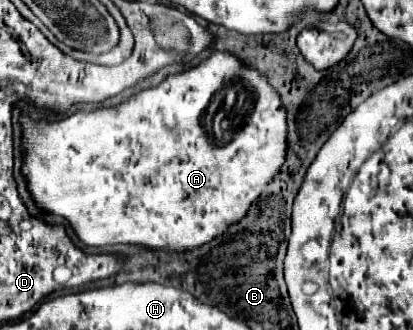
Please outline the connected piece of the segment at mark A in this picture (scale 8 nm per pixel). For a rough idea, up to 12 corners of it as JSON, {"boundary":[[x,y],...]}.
{"boundary":[[229,52],[125,104],[21,116],[87,246],[191,250],[285,162]]}

